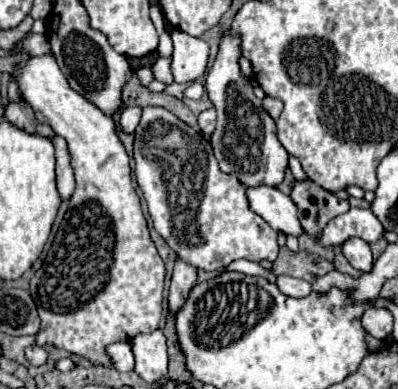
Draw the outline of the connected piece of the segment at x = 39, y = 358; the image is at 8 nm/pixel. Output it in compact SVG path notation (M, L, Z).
M39 345L27 347L25 355L27 355L27 359L29 359L31 365L45 365L45 361L47 361L47 351L43 347L39 347Z

